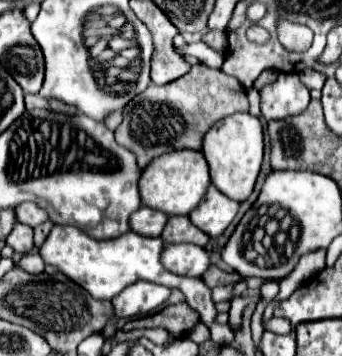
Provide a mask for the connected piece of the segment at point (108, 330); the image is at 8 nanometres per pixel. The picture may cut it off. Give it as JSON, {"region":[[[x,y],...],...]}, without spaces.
{"region":[[[148,281],[130,283],[122,293],[118,293],[112,299],[114,317],[104,327],[104,331],[102,331],[104,337],[110,339],[116,333],[120,319],[152,313],[158,305],[162,305],[168,299],[168,295],[170,295],[170,289],[164,285],[156,285],[156,283],[148,283]]]}

